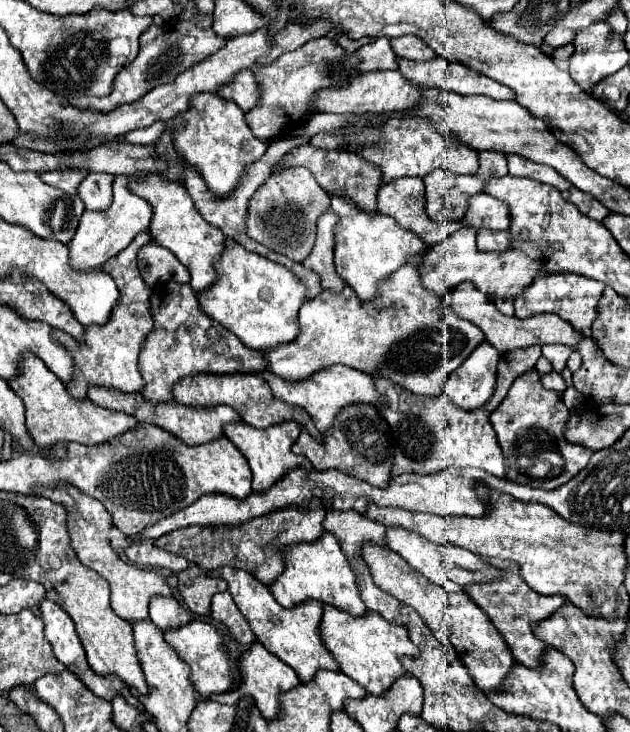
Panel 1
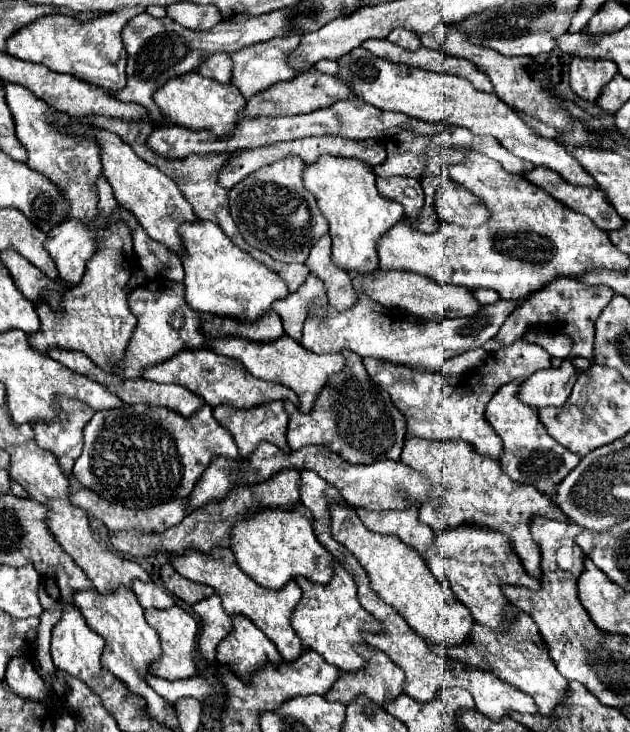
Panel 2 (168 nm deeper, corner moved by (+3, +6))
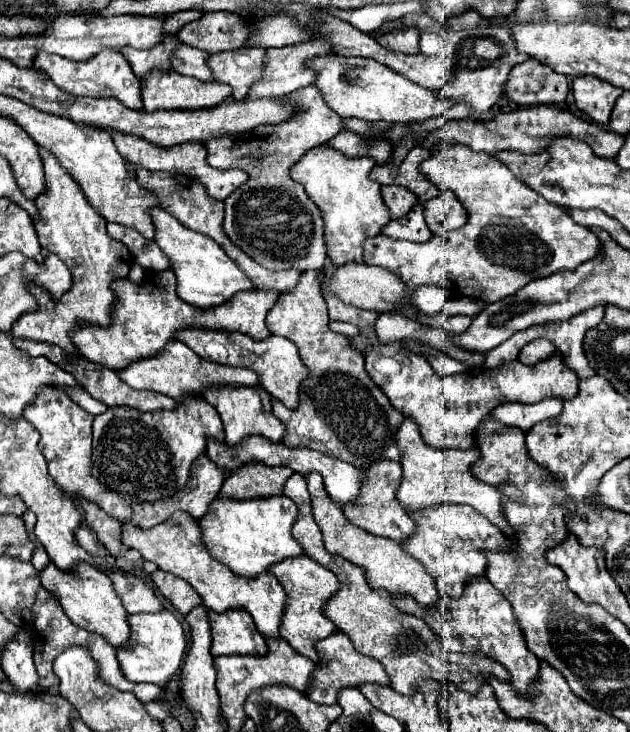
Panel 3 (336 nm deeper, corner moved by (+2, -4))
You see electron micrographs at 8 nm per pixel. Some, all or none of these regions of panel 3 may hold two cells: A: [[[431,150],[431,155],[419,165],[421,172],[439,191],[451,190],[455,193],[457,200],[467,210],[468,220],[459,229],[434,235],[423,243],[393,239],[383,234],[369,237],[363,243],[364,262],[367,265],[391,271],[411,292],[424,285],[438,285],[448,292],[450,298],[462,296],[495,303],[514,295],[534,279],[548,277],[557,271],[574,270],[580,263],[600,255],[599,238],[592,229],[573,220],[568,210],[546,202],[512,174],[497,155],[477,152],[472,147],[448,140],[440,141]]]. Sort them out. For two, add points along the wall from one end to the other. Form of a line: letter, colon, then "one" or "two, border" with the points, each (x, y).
A: one

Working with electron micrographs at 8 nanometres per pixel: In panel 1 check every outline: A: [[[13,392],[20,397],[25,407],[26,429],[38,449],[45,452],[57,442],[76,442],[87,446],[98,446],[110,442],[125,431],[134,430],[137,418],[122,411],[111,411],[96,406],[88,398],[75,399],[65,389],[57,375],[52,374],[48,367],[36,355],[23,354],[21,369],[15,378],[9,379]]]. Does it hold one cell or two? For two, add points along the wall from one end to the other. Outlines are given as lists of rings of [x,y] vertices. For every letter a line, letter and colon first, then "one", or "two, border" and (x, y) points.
A: one

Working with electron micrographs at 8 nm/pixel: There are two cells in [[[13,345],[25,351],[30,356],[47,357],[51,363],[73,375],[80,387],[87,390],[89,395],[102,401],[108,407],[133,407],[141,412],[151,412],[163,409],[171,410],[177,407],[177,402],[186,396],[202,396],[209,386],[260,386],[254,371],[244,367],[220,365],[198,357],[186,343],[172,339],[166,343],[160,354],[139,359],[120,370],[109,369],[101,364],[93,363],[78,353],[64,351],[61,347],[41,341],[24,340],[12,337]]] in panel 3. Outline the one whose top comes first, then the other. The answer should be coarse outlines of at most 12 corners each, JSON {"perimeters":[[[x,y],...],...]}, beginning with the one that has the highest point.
{"perimeters":[[[12,337],[30,356],[47,357],[108,407],[141,412],[177,407],[175,399],[126,385],[117,372],[78,353]],[[174,338],[116,372],[178,402],[209,386],[260,386],[254,371],[198,357]]]}

